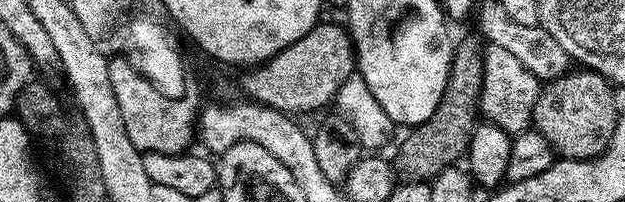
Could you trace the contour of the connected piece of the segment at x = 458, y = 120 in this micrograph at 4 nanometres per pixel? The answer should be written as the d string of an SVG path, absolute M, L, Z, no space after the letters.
M468 37L461 45L459 42L455 46L448 82L434 115L430 115L430 119L426 119L421 125L415 126L409 132L412 134L401 143L400 150L396 153L394 169L404 181L431 182L433 177L437 177L444 169L453 168L459 162L456 160L459 157L461 160L467 154L472 130L478 124L486 52L485 46L473 37Z

